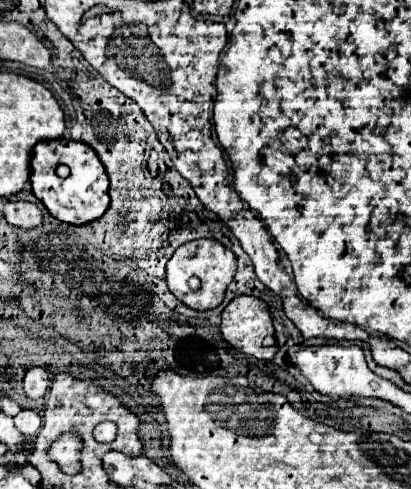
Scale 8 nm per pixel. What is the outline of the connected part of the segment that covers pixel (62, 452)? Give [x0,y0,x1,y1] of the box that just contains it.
[50,433,82,473]

